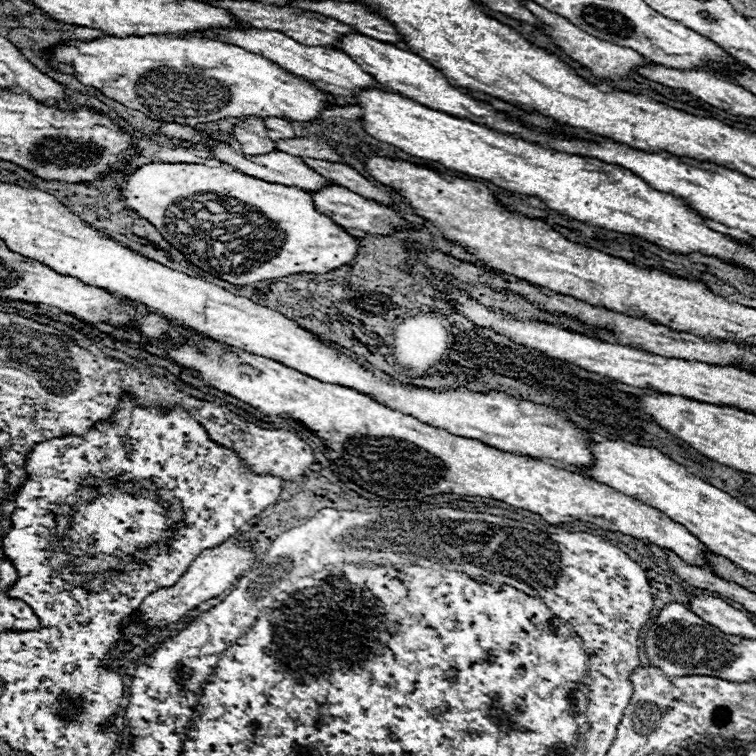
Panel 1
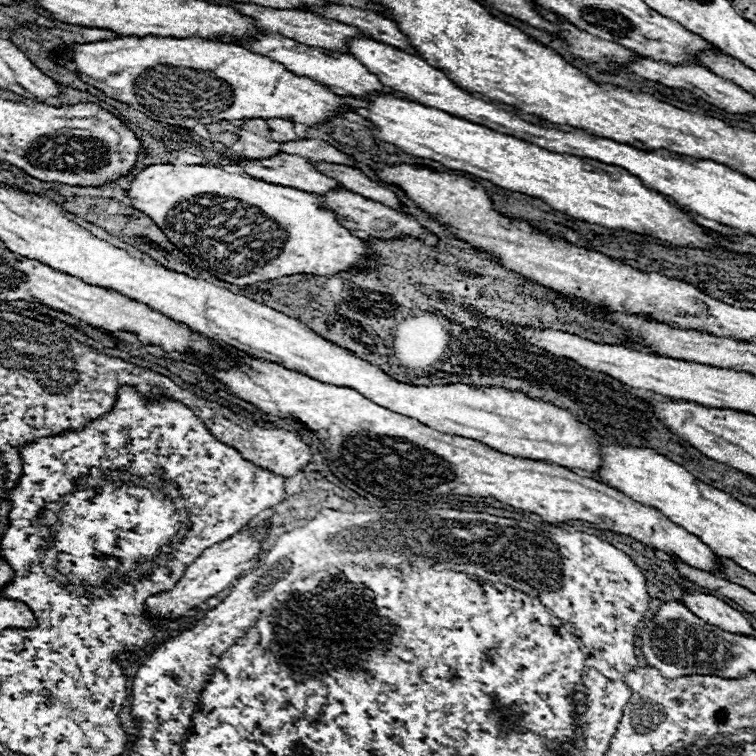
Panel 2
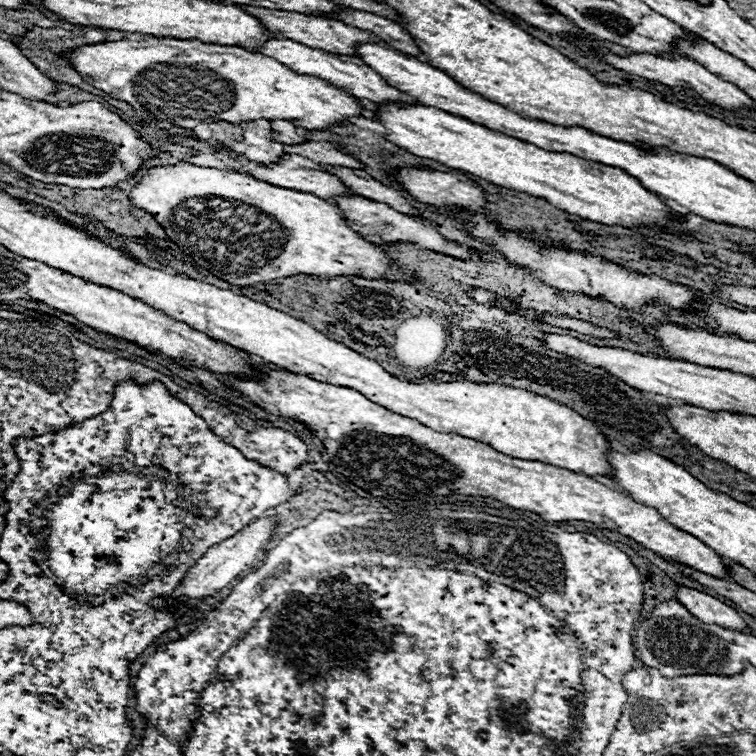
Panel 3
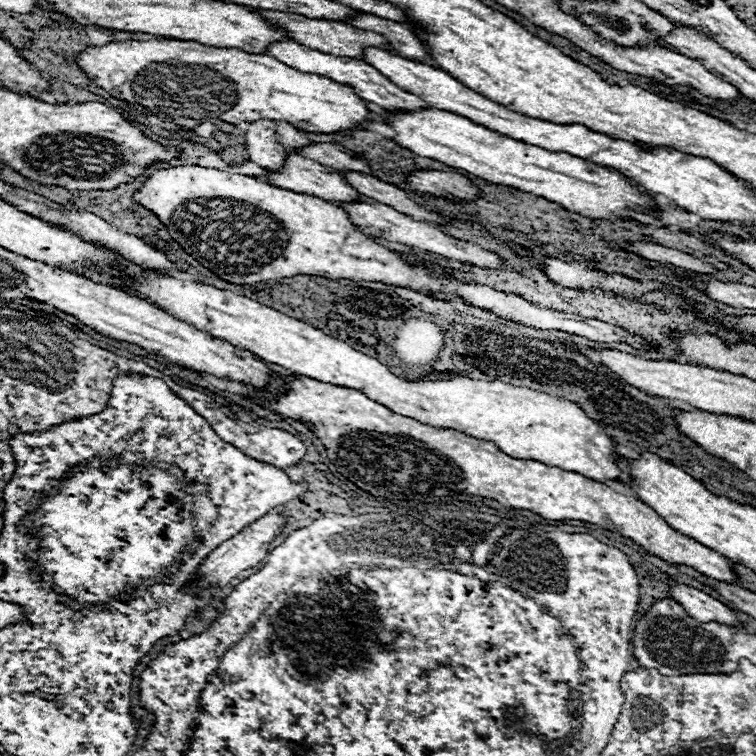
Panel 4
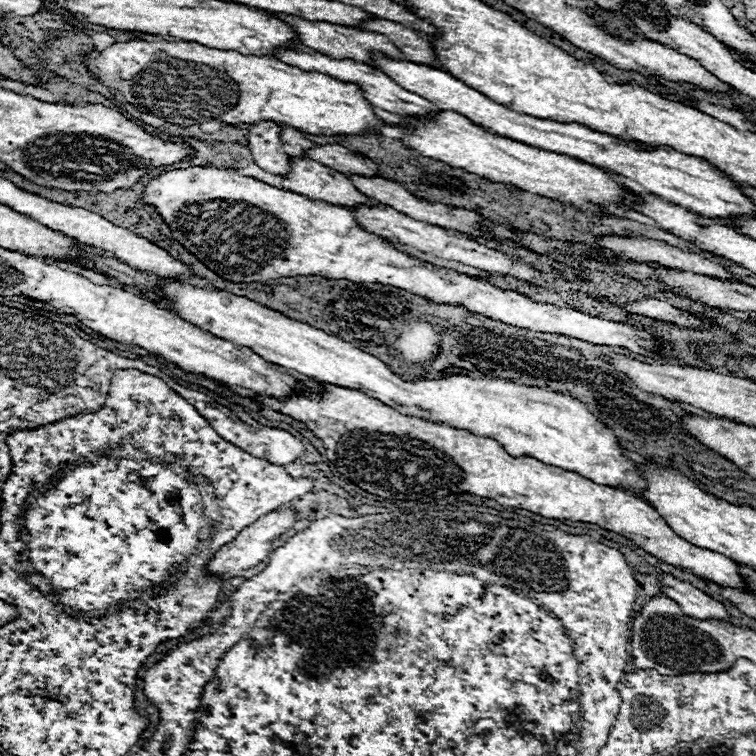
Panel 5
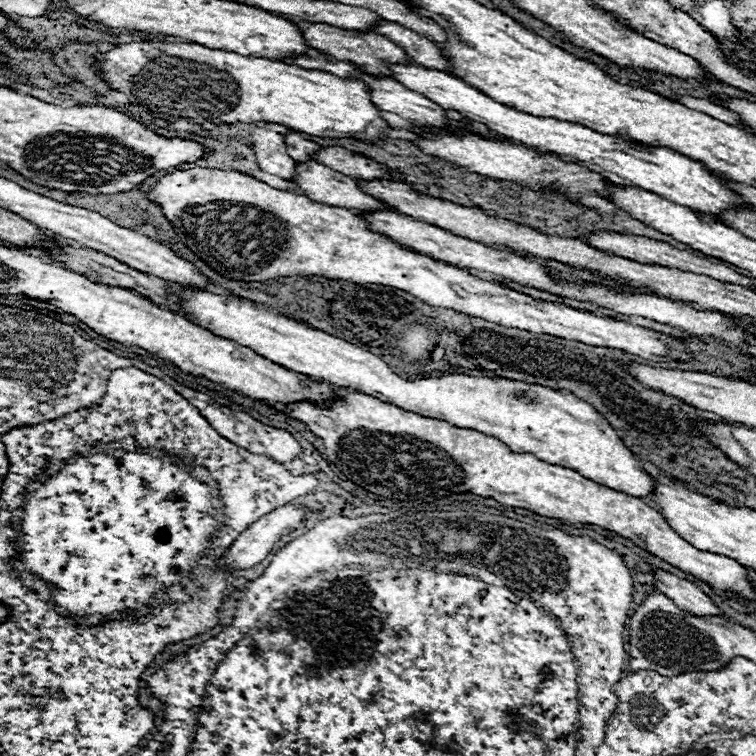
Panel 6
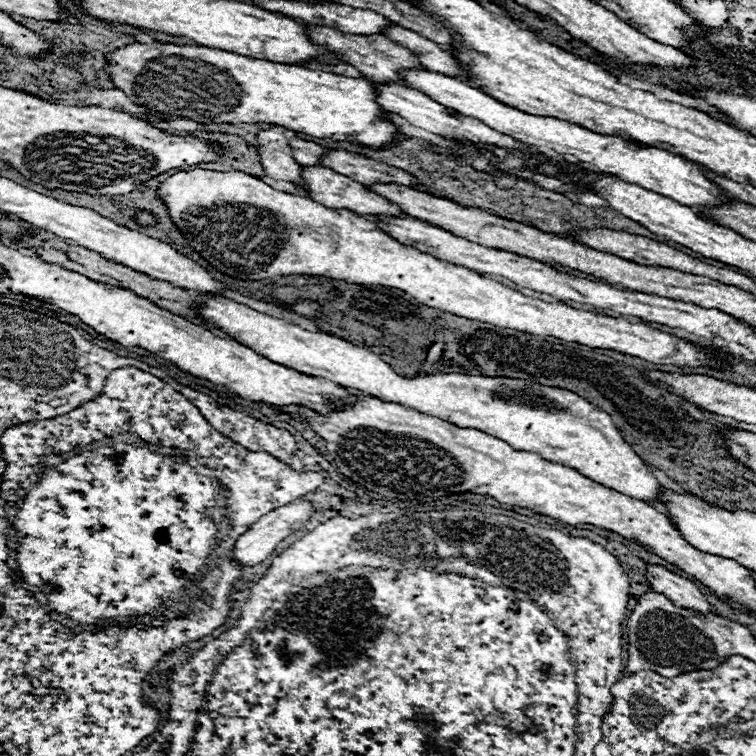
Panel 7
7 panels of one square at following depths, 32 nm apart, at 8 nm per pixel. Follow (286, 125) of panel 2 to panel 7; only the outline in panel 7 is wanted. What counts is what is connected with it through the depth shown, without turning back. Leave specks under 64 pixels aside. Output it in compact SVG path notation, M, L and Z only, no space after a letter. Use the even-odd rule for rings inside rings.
M292 136L288 140L290 144L290 150L294 154L294 158L298 160L298 164L320 164L320 156L324 152L322 146L314 144L314 142L308 142L308 140L302 140L300 136Z

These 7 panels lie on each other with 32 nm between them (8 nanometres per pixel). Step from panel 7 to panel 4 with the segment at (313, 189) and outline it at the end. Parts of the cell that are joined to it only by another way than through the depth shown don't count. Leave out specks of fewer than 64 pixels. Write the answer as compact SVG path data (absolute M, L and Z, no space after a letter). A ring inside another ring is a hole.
M288 154L280 170L264 172L268 174L270 182L278 184L280 188L294 188L294 192L310 192L310 196L318 196L336 204L364 198L354 188L350 188L350 184L342 176L298 154Z

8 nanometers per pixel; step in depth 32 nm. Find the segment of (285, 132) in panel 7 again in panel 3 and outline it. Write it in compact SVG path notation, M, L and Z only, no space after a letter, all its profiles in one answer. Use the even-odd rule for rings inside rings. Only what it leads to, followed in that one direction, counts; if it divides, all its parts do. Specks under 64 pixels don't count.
M264 118L242 124L242 140L246 144L244 154L252 162L274 162L284 154L282 144L272 138L270 122Z

